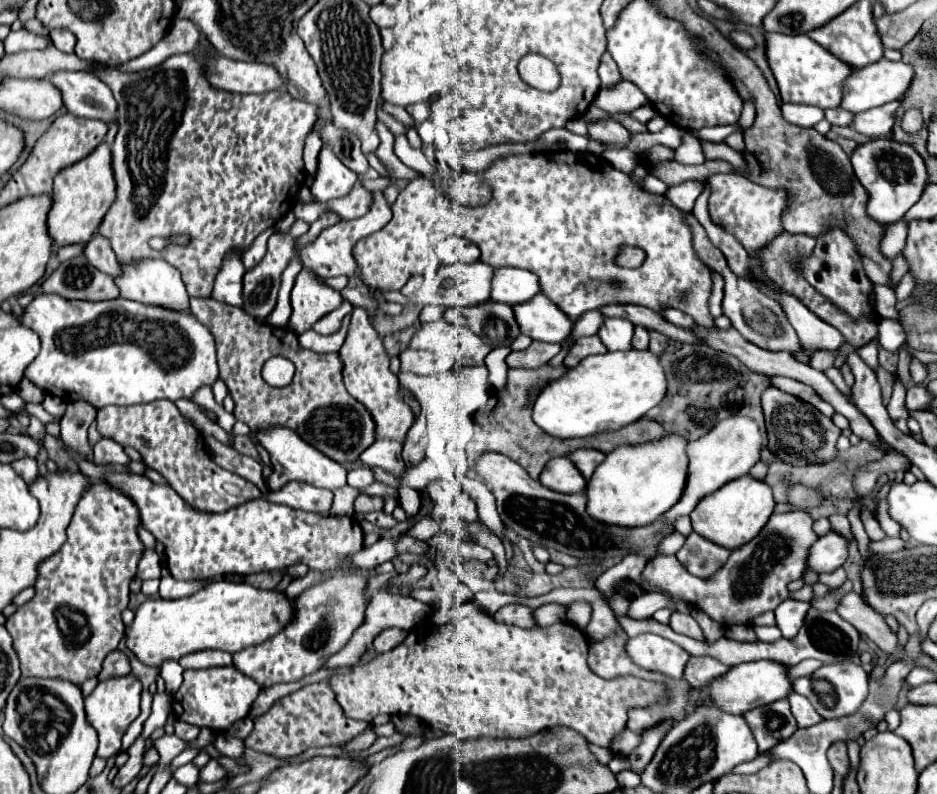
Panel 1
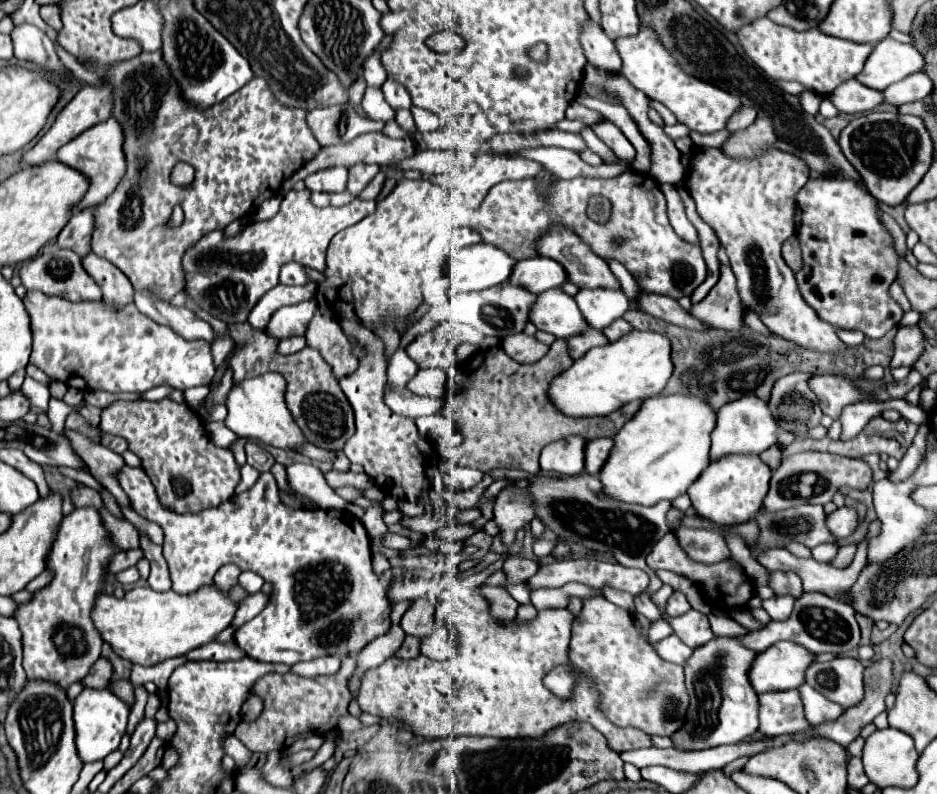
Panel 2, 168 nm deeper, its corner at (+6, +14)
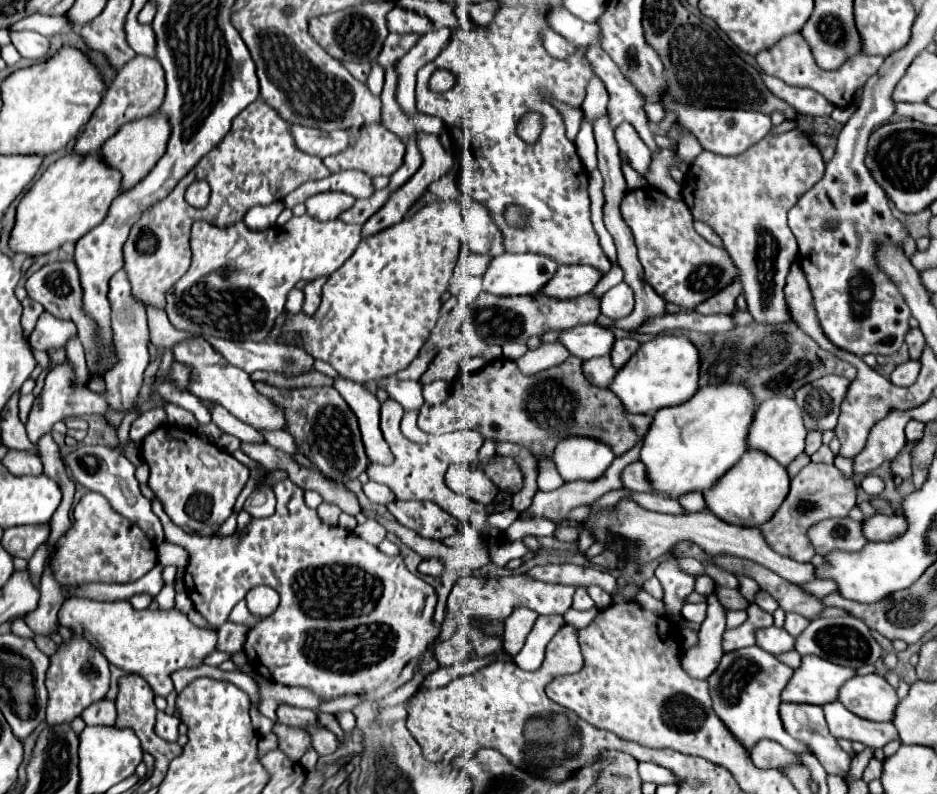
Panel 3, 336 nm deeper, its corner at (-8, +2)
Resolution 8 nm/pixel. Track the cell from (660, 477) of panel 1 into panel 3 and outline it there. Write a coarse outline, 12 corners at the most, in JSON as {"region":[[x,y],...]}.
{"region":[[738,384],[658,410],[640,450],[666,498],[712,488],[746,452]]}

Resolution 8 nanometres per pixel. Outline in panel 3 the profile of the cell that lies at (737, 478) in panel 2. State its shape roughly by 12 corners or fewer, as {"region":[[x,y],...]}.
{"region":[[746,450],[708,510],[728,524],[768,522],[788,494],[786,468]]}

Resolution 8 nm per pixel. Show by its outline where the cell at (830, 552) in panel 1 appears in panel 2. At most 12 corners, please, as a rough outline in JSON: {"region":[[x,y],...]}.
{"region":[[844,506],[832,512],[830,532],[840,538],[858,528],[860,518],[854,508]]}

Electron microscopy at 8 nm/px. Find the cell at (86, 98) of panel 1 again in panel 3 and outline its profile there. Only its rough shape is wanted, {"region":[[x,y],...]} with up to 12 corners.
{"region":[[10,32],[22,58],[42,60],[50,40],[38,32]]}

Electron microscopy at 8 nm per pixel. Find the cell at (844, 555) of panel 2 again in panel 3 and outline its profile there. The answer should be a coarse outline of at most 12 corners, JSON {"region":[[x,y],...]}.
{"region":[[816,580],[802,588],[824,598],[834,592],[838,584],[834,580]]}

